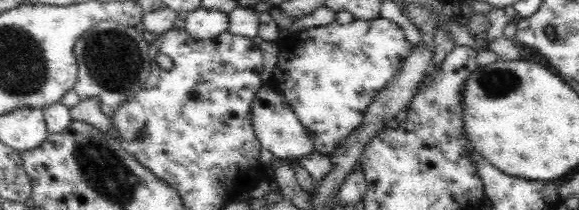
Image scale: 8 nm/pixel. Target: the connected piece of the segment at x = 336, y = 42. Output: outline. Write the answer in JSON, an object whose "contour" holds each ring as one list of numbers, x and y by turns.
{"contour":[[381,16,372,20,353,20,347,25,331,22,324,26,315,26,309,28,309,31,301,30,301,37,303,45,299,59,293,57,293,61,285,61,285,57,281,55,279,67,281,63,289,63,291,67,287,71,273,71,272,83,275,83,279,94,285,91,285,101,291,105,297,120,312,138,315,152,329,156,340,147,349,134,359,128,365,111,372,105,373,99,385,89,385,85,396,76,398,69,410,54,411,46,400,25]]}

